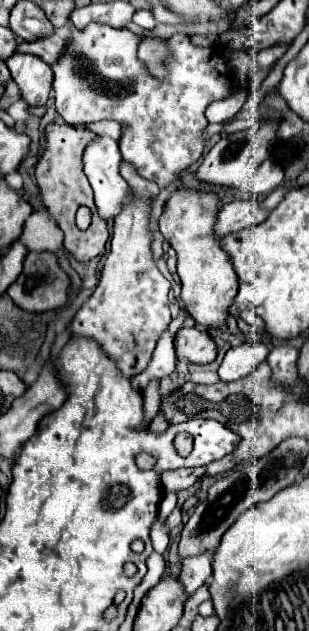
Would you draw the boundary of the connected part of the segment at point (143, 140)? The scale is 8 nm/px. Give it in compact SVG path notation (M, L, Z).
M91 23L85 31L77 31L73 27L71 37L73 39L73 51L61 63L53 65L53 95L55 95L55 107L57 113L69 123L69 125L89 125L97 123L103 119L117 121L121 125L121 155L125 161L129 161L137 173L145 179L155 181L159 187L175 183L177 175L193 165L205 151L207 139L201 135L207 127L205 119L205 107L215 101L225 97L230 93L229 86L233 87L236 78L230 78L230 67L225 65L225 59L217 55L217 51L209 47L197 47L191 41L185 41L183 33L177 33L169 39L169 47L173 51L171 67L169 67L169 79L165 83L153 79L145 67L137 59L137 43L139 35L127 31L127 29L113 29L109 25L101 23Z

